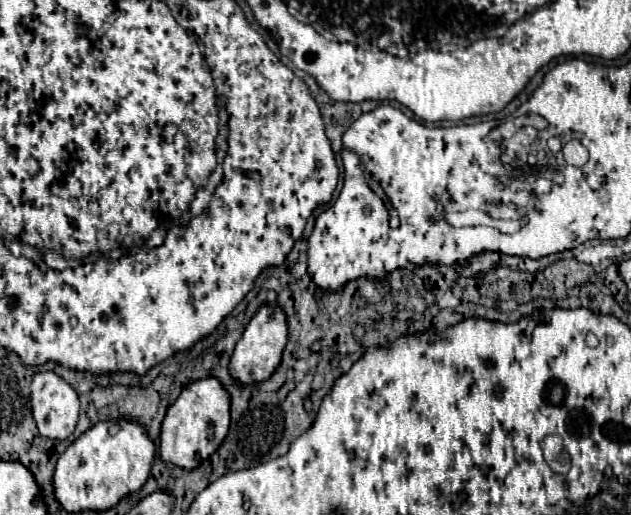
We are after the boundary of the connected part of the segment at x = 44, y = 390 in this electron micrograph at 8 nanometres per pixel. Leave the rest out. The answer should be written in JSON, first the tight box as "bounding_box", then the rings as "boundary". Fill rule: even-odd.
{"bounding_box":[31,371,79,439],"boundary":[[[43,371],[31,383],[31,411],[41,437],[67,439],[77,425],[79,399],[59,375]]]}

